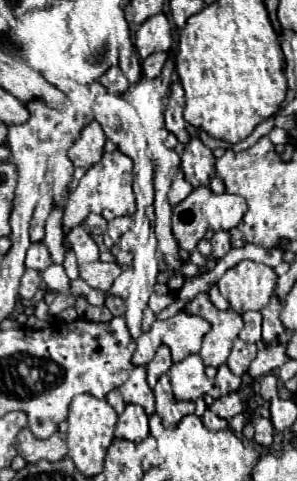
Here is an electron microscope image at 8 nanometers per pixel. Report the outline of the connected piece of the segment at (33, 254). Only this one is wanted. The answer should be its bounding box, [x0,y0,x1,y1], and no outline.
[25,242,51,270]

